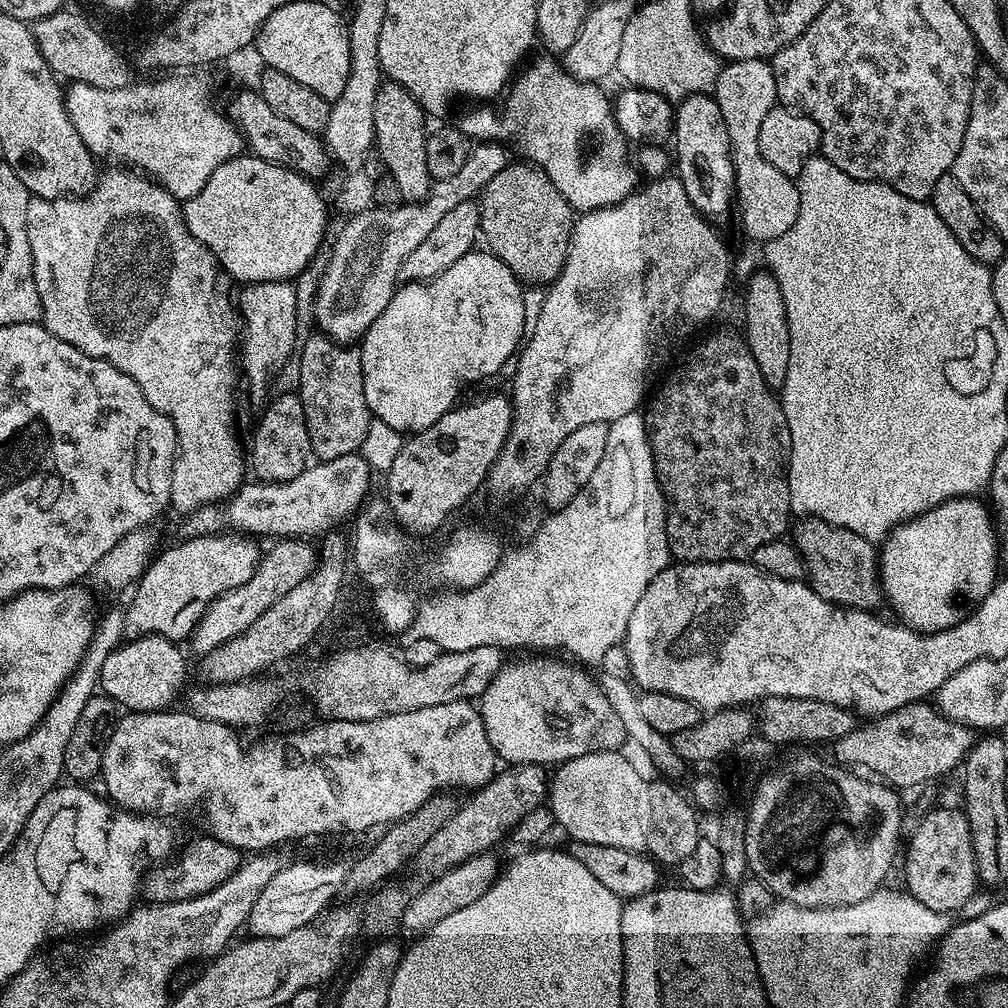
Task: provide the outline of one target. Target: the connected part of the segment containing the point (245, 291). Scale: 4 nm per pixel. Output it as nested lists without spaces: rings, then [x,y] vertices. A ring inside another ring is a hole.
[[[275,280],[274,282],[262,282],[261,284],[246,284],[238,292],[238,315],[242,321],[242,335],[238,341],[238,368],[248,379],[248,384],[254,391],[260,392],[264,383],[271,381],[281,368],[289,363],[291,354],[297,347],[296,340],[296,313],[298,307],[295,298],[295,283],[286,280]]]

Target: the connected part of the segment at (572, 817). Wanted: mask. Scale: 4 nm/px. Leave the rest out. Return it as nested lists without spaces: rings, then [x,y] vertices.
[[[620,750],[598,751],[568,760],[553,771],[549,779],[546,804],[551,809],[558,828],[561,828],[568,838],[578,842],[594,842],[598,846],[618,846],[618,850],[644,852],[644,790],[648,782],[624,754]]]

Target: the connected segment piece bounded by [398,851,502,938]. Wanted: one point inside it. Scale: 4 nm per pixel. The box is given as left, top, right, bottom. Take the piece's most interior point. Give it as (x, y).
(462, 884)

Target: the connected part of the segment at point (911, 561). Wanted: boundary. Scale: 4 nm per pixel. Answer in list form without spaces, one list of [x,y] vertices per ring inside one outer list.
[[[959,496],[953,500],[942,502],[938,506],[931,508],[926,514],[915,516],[914,519],[906,521],[905,524],[898,525],[888,533],[878,552],[878,575],[880,587],[885,601],[892,603],[892,608],[897,612],[899,619],[909,628],[916,632],[941,632],[947,628],[952,628],[958,621],[968,615],[970,609],[986,598],[986,594],[992,592],[992,588],[998,583],[996,576],[996,564],[998,565],[998,533],[994,527],[993,517],[990,515],[990,508],[976,496]]]

